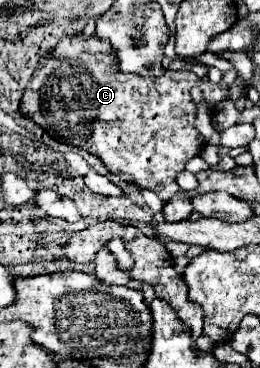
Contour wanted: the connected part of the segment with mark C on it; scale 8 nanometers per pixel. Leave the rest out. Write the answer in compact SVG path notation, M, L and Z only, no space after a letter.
M82 34L64 36L56 48L40 58L40 66L36 68L30 84L24 88L20 98L20 116L34 120L40 128L44 128L54 140L70 146L84 148L86 152L98 156L104 166L118 174L124 182L134 184L138 188L148 188L158 194L162 202L170 202L172 196L180 190L176 184L176 174L184 170L184 164L198 156L204 148L204 138L196 130L196 106L190 96L190 88L198 86L204 94L204 100L210 110L224 100L236 102L244 92L244 82L238 78L230 86L212 84L200 80L194 72L164 72L160 78L144 78L138 74L122 74L120 66L116 66L116 54L112 54L112 44L104 42L96 36L84 38Z

